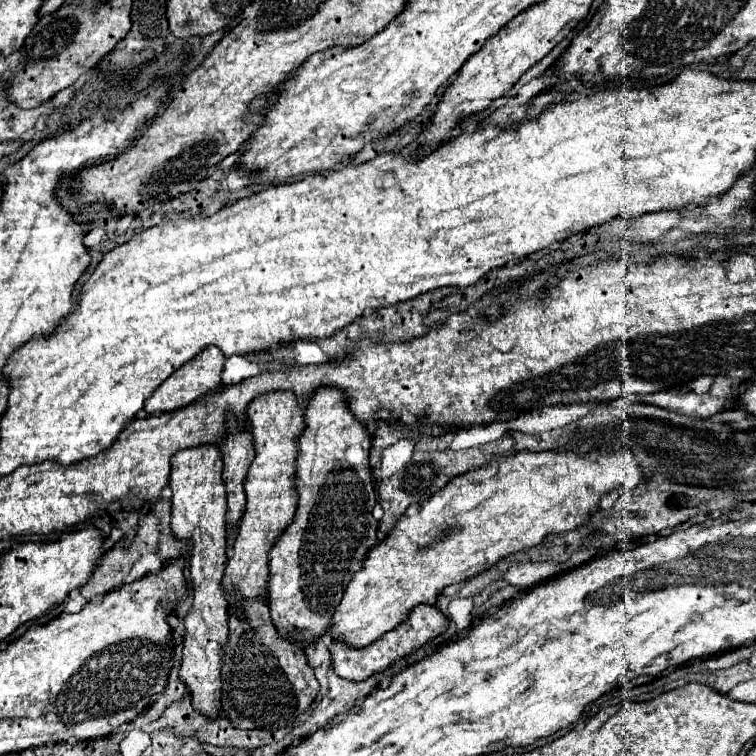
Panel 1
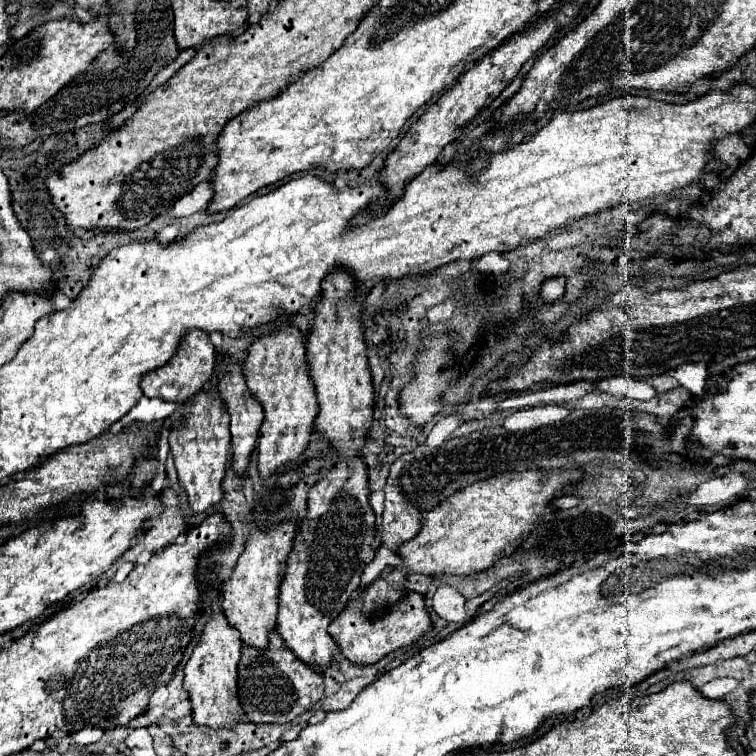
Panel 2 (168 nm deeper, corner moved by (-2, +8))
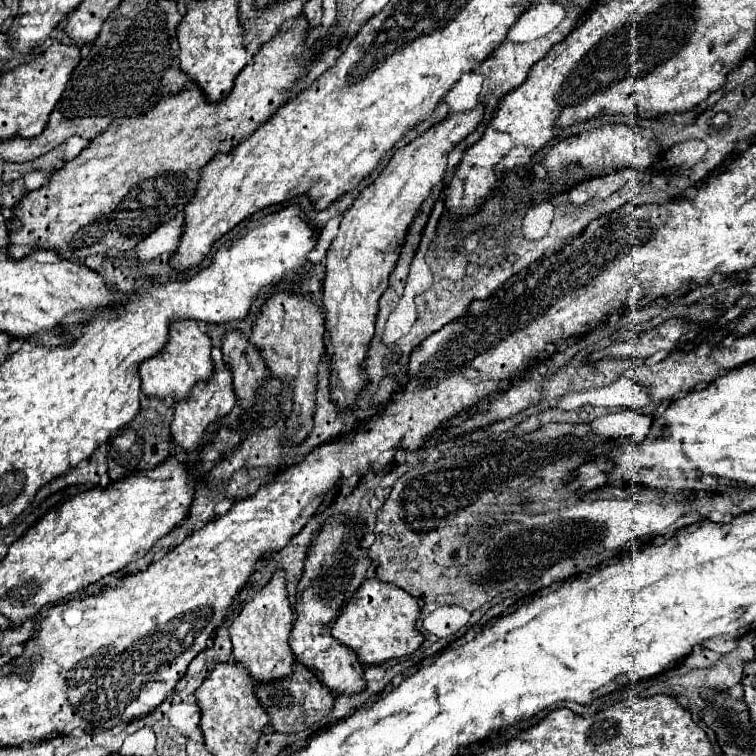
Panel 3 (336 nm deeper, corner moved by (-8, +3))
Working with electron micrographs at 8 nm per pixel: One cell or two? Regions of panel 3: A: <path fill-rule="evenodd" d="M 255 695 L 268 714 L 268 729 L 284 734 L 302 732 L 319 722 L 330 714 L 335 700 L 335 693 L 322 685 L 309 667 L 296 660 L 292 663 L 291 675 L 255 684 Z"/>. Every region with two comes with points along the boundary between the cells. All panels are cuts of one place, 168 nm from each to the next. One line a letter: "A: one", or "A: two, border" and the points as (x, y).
A: one

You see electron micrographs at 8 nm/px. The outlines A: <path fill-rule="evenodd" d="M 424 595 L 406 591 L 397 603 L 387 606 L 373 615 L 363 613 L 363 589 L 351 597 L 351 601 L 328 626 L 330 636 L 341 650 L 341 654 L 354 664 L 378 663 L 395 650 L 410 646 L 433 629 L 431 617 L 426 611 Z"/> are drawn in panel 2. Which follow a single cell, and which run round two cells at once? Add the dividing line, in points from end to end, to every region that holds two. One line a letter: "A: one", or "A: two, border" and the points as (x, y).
A: one

